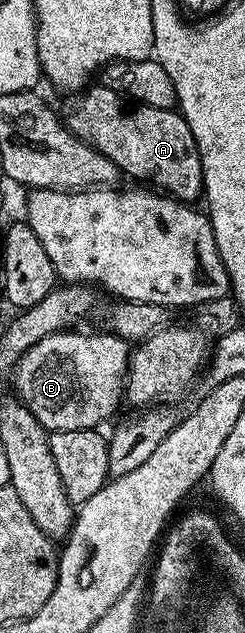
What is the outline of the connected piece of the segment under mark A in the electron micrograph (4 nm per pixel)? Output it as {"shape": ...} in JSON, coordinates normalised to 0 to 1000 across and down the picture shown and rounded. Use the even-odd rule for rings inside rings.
{"shape":[[[412,134],[363,136],[298,156],[310,158],[298,160],[294,171],[278,175],[278,188],[269,182],[278,205],[318,215],[339,226],[371,227],[408,243],[449,248],[449,254],[465,254],[465,261],[490,265],[510,278],[543,276],[555,283],[592,283],[604,288],[592,291],[771,324],[796,322],[804,319],[796,314],[833,308],[833,275],[808,229],[792,223],[792,210],[776,210],[776,197],[731,174],[682,175],[539,166],[527,175],[506,175],[510,158],[486,144],[453,144],[441,137]]]}

